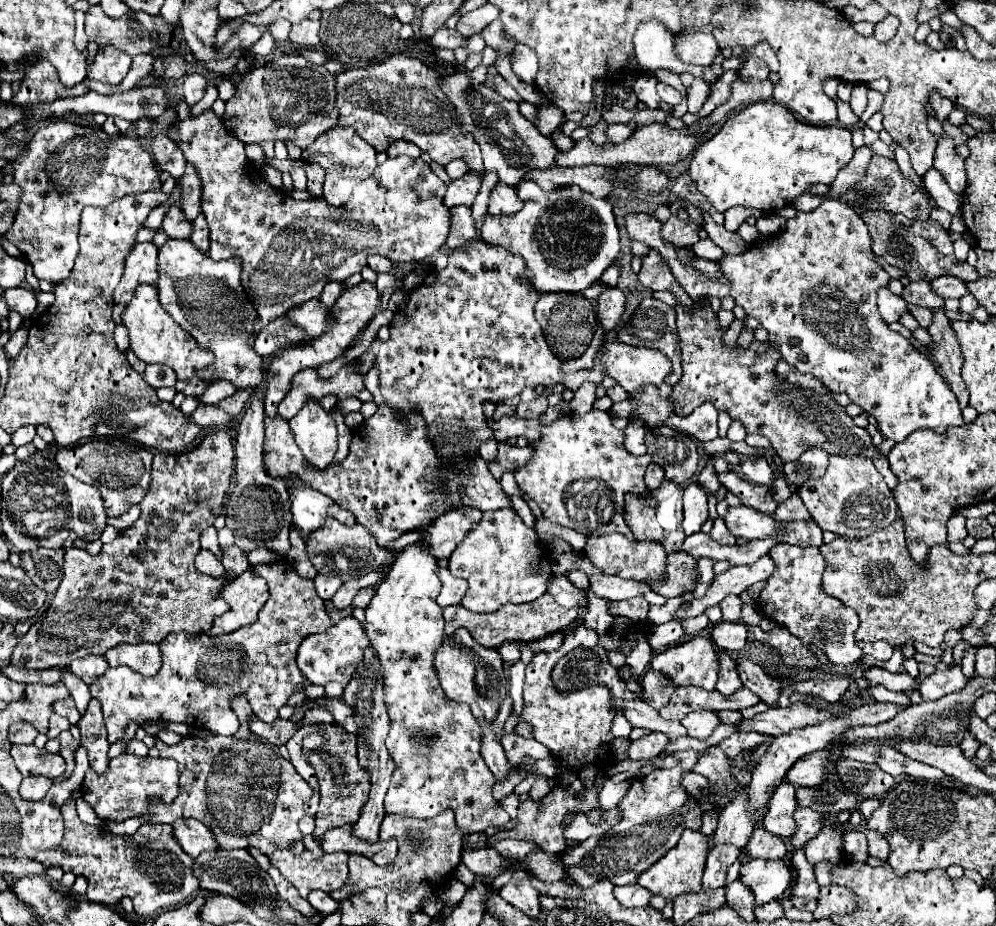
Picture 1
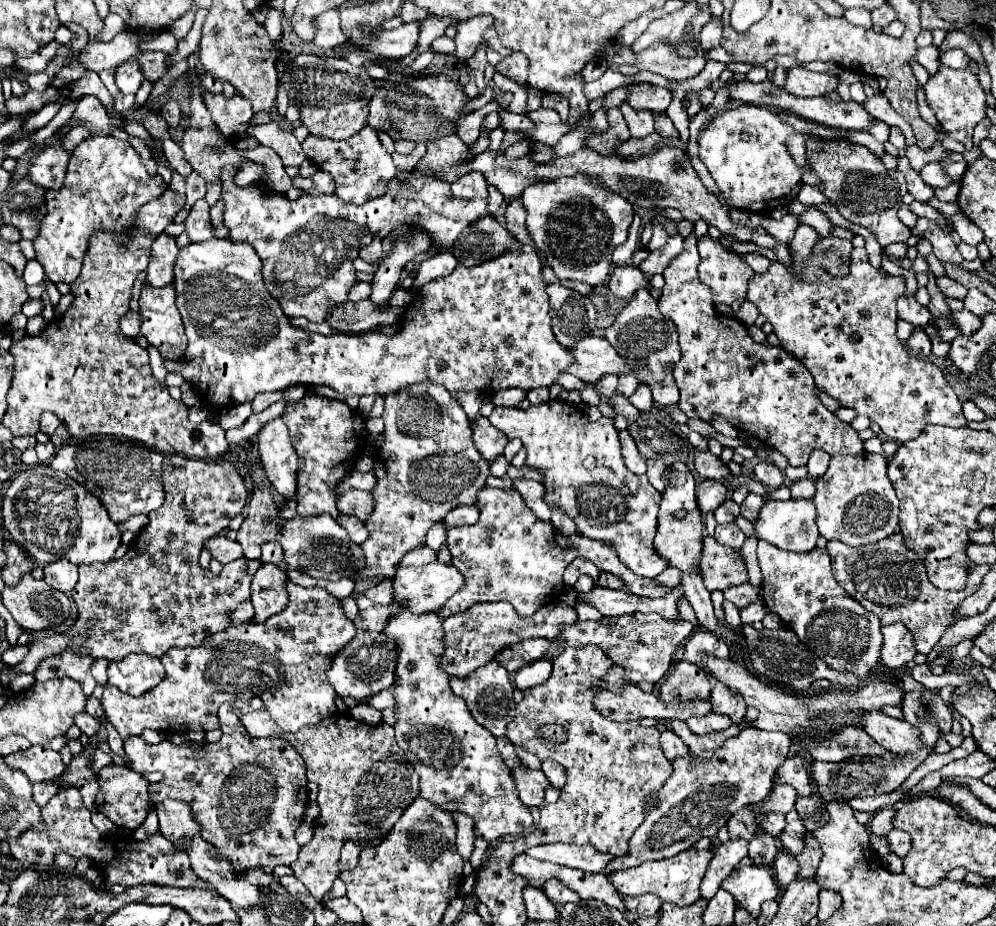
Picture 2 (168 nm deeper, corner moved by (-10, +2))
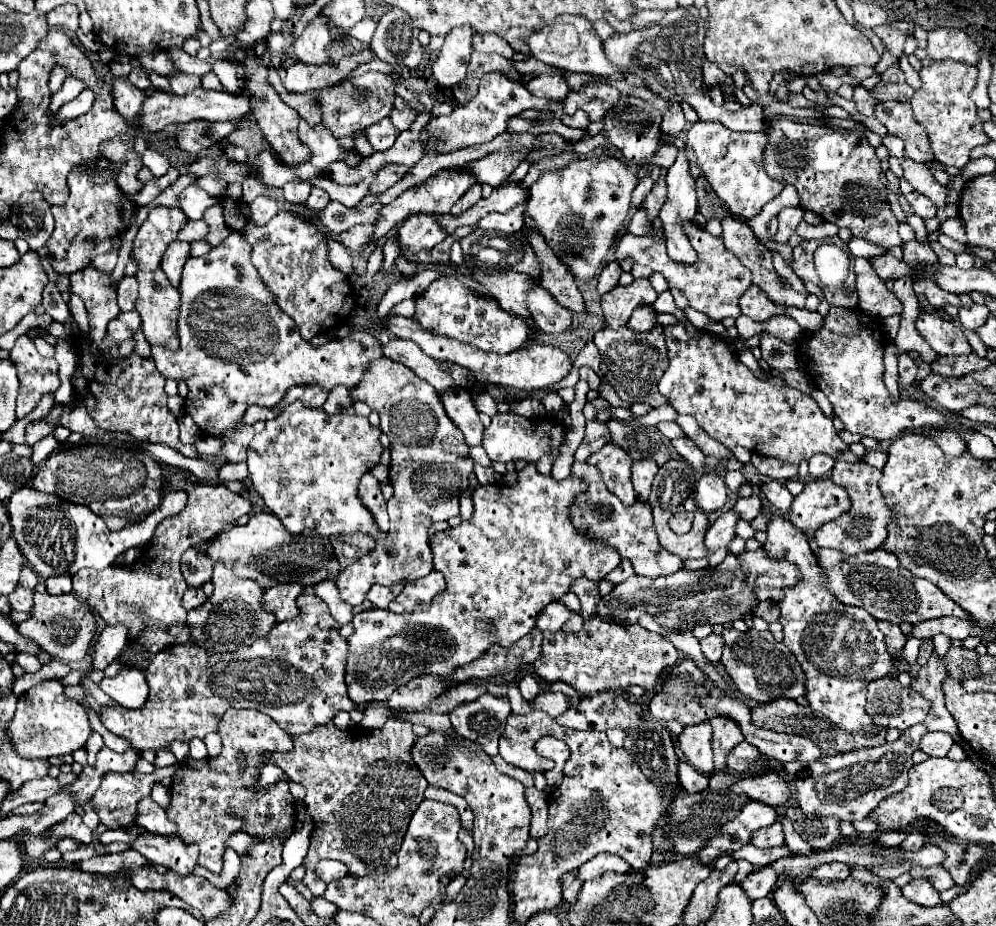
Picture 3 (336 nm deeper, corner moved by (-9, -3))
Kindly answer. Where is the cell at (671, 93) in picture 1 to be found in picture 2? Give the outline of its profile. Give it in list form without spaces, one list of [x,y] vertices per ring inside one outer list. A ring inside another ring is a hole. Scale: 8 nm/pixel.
[[[632,84],[628,86],[626,104],[634,110],[652,110],[652,112],[664,112],[672,100],[670,90],[662,86],[650,86],[650,84]]]

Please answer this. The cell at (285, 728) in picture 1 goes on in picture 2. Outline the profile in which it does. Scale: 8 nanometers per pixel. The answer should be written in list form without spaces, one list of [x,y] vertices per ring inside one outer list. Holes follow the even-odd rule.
[[[255,711],[240,716],[242,723],[249,734],[254,737],[268,737],[279,734],[286,738],[304,758],[306,762],[306,776],[308,780],[318,784],[318,806],[320,816],[314,822],[314,838],[300,848],[298,860],[290,866],[294,876],[306,886],[308,892],[322,900],[322,896],[330,890],[330,884],[338,878],[339,868],[336,868],[336,860],[340,858],[342,844],[346,840],[364,840],[368,842],[370,832],[382,832],[386,836],[392,832],[398,818],[404,814],[404,810],[418,798],[420,794],[420,776],[414,768],[410,768],[410,762],[404,762],[404,756],[394,756],[400,752],[396,738],[394,738],[394,726],[378,724],[378,726],[366,726],[358,720],[352,720],[348,714],[332,714],[324,718],[320,724],[304,726],[300,732],[292,734],[285,732],[275,723],[267,711]]]

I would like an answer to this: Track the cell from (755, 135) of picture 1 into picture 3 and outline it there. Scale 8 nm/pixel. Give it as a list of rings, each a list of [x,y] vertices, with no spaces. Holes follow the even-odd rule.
[[[697,121],[687,127],[687,141],[685,141],[697,155],[699,167],[705,179],[713,185],[717,197],[737,215],[741,217],[755,217],[761,213],[765,203],[775,199],[781,189],[785,187],[781,181],[767,177],[763,169],[763,149],[767,145],[767,133],[757,131],[731,131],[719,121]]]

